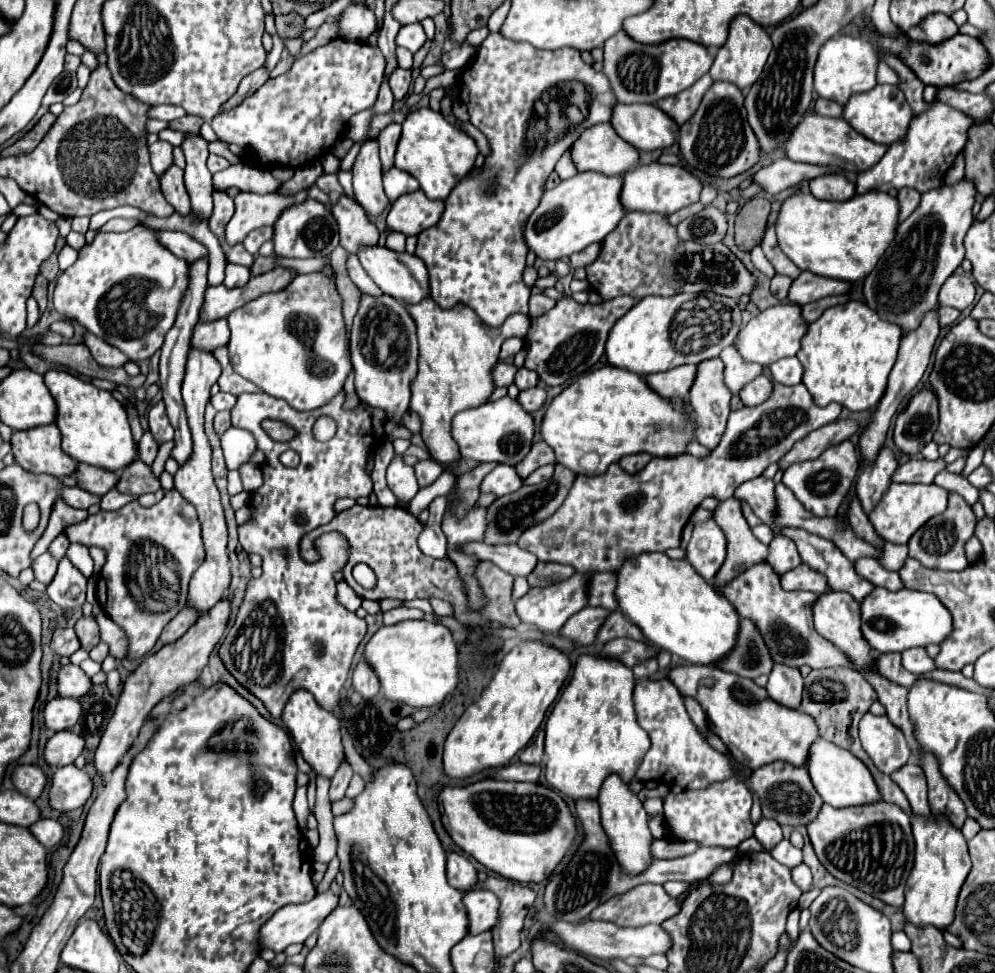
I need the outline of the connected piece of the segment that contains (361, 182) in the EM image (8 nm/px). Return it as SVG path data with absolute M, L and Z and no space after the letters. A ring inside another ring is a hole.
M369 140L361 146L351 172L353 172L353 192L357 202L365 208L369 218L377 218L391 202L383 192L381 160L375 140Z

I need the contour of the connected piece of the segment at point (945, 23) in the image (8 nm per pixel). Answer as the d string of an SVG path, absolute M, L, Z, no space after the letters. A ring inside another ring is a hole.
M931 14L931 16L927 16L927 20L923 20L923 24L919 28L911 28L911 32L907 32L907 34L915 42L937 46L937 44L949 40L951 36L955 36L957 32L959 32L959 28L949 16Z

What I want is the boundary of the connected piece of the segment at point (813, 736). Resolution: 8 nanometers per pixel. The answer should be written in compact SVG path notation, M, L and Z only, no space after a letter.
M687 664L673 668L669 680L679 688L681 696L693 696L701 702L711 730L725 742L731 756L749 770L757 770L775 760L803 766L807 762L807 750L819 740L819 726L813 716L785 708L749 678L723 672L715 666Z

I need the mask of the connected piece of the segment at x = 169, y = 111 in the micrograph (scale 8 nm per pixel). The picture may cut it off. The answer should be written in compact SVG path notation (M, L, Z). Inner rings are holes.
M165 104L165 106L151 106L151 108L149 108L149 112L147 112L147 116L169 122L169 120L175 120L175 118L185 116L185 112L183 112L183 108L179 108L179 106Z

